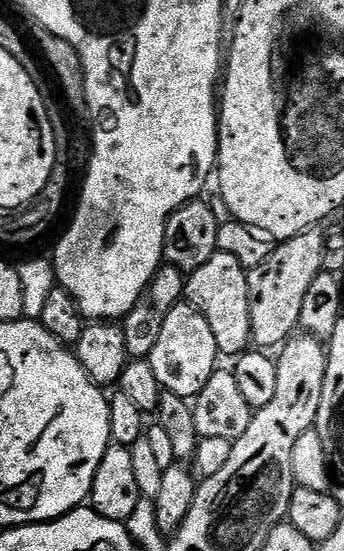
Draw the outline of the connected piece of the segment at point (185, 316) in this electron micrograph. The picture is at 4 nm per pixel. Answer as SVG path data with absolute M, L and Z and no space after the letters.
M191 303L174 306L170 315L166 315L158 343L154 343L154 351L147 360L154 367L154 375L158 375L161 390L195 399L202 387L210 383L210 375L218 368L218 354L210 323L206 323L206 319Z

